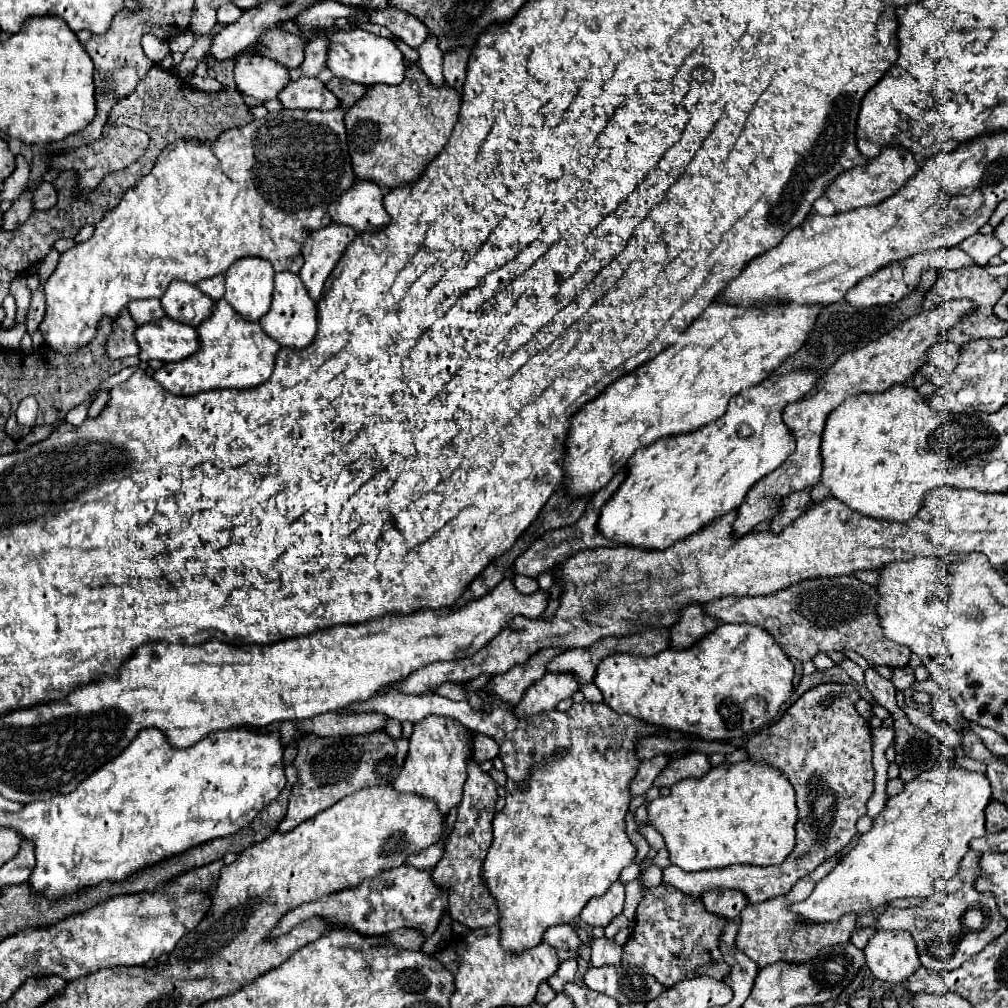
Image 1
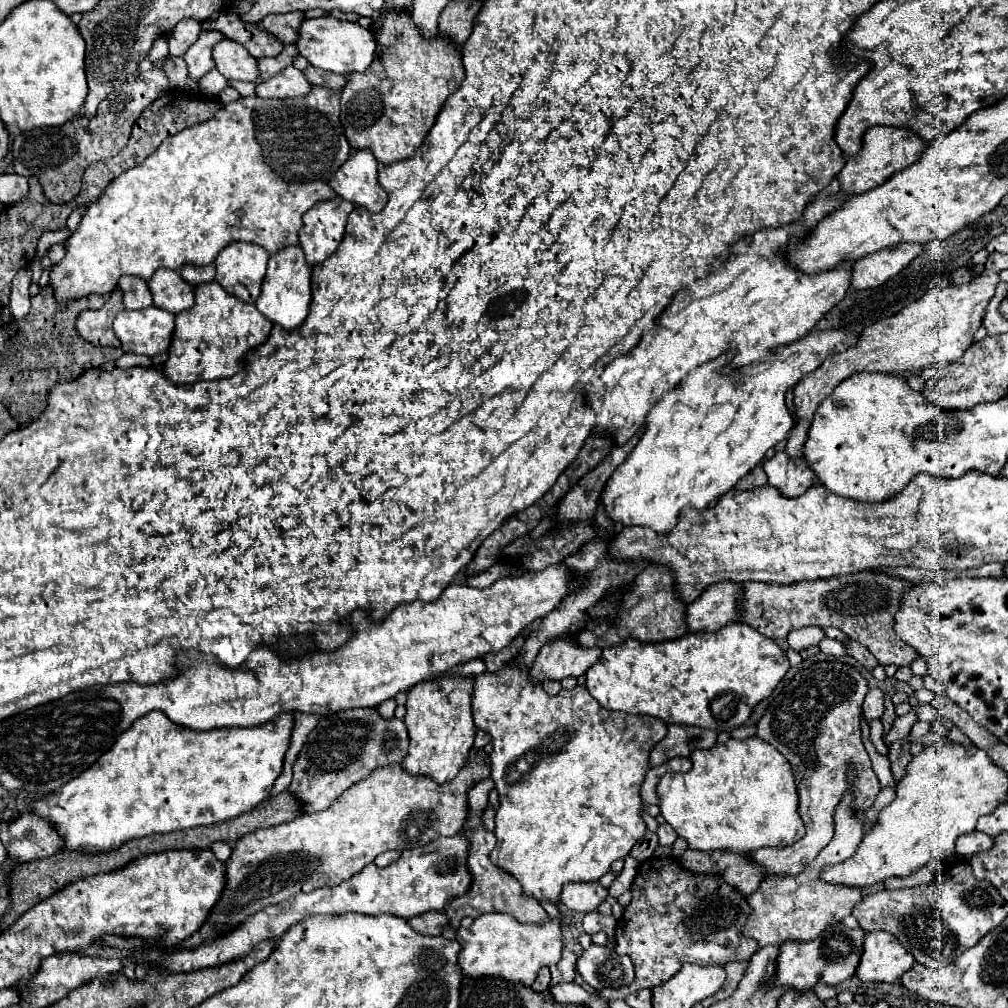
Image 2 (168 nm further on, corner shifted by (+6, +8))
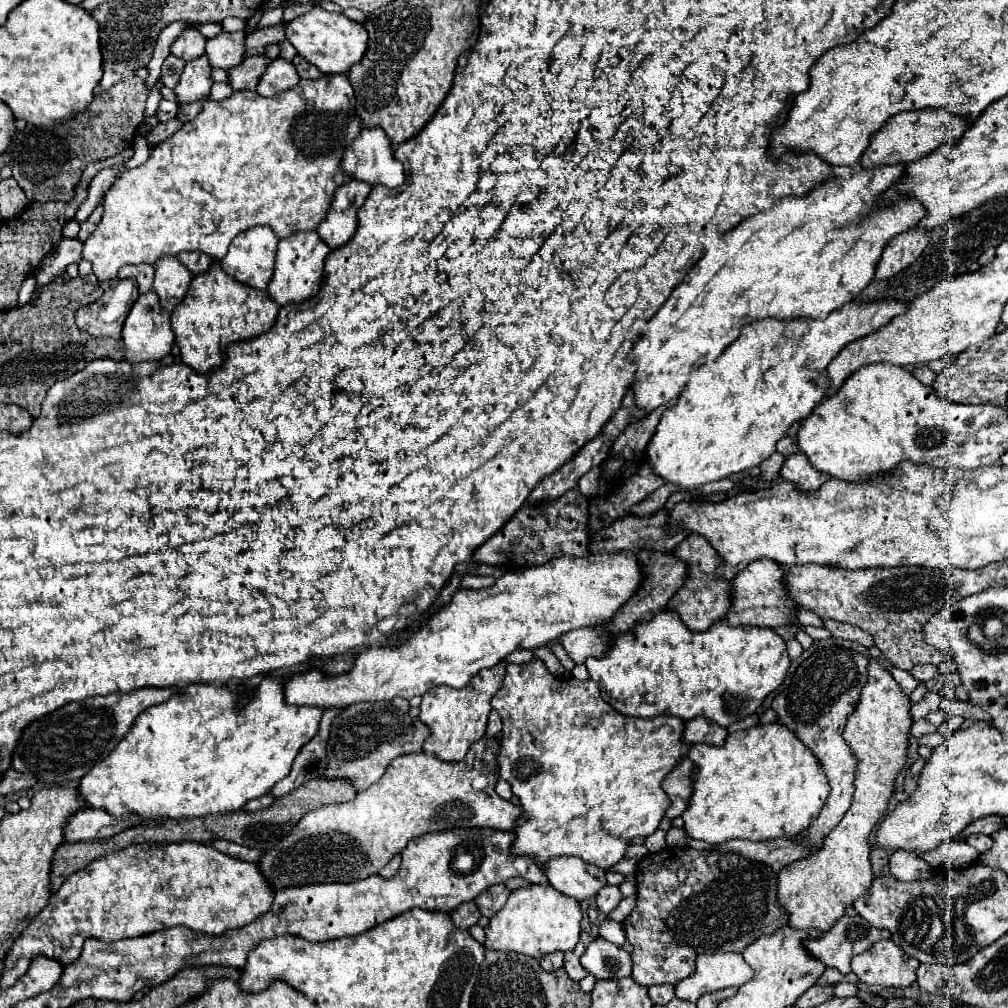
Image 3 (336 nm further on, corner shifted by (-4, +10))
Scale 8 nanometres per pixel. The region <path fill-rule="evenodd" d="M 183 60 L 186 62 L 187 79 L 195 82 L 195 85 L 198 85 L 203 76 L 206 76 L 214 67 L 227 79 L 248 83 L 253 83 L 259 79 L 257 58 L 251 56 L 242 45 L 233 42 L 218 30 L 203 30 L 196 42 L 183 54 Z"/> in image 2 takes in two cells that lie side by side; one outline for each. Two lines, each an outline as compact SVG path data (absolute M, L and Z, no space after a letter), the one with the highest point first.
M203 30L196 42L183 54L187 79L195 82L195 85L198 85L203 76L215 67L212 61L212 48L223 38L227 38L226 35L218 30Z
M228 37L213 46L212 61L216 70L224 78L248 83L259 79L257 58L251 56L242 45L233 42Z

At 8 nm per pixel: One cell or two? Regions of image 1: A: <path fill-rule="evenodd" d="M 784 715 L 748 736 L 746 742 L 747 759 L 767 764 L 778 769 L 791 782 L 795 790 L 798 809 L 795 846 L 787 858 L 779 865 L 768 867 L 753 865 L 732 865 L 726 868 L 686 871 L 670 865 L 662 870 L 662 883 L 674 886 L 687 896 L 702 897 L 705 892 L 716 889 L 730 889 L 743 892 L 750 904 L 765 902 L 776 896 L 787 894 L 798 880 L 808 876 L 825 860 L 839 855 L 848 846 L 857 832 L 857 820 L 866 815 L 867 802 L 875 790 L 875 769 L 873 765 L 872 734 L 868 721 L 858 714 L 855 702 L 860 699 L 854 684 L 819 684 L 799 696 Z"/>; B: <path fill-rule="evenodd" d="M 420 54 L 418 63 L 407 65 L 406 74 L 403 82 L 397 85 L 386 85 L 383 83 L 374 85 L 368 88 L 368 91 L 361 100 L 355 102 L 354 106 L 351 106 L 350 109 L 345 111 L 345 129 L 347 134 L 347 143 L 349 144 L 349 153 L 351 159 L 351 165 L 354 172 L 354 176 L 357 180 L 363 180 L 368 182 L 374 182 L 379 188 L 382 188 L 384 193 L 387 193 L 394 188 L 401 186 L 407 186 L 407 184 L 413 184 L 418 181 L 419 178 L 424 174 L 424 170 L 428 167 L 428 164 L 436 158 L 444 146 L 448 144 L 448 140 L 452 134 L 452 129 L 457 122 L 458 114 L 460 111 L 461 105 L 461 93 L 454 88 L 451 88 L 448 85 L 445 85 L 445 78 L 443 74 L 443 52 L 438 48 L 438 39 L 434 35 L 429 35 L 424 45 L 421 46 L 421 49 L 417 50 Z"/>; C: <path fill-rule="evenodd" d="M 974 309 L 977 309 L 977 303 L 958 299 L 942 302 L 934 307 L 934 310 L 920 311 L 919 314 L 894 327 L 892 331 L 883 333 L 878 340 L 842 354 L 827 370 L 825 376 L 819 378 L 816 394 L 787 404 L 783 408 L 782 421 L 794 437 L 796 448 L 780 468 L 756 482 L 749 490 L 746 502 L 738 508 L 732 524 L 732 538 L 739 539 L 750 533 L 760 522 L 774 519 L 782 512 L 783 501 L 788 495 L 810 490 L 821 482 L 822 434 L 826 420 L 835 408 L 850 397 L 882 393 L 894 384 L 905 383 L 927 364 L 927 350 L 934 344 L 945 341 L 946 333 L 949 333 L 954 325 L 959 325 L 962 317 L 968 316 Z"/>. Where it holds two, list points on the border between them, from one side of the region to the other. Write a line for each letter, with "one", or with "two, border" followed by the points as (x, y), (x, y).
A: one
B: two, border (417, 63), (418, 67), (433, 85), (439, 87), (444, 85)
C: one

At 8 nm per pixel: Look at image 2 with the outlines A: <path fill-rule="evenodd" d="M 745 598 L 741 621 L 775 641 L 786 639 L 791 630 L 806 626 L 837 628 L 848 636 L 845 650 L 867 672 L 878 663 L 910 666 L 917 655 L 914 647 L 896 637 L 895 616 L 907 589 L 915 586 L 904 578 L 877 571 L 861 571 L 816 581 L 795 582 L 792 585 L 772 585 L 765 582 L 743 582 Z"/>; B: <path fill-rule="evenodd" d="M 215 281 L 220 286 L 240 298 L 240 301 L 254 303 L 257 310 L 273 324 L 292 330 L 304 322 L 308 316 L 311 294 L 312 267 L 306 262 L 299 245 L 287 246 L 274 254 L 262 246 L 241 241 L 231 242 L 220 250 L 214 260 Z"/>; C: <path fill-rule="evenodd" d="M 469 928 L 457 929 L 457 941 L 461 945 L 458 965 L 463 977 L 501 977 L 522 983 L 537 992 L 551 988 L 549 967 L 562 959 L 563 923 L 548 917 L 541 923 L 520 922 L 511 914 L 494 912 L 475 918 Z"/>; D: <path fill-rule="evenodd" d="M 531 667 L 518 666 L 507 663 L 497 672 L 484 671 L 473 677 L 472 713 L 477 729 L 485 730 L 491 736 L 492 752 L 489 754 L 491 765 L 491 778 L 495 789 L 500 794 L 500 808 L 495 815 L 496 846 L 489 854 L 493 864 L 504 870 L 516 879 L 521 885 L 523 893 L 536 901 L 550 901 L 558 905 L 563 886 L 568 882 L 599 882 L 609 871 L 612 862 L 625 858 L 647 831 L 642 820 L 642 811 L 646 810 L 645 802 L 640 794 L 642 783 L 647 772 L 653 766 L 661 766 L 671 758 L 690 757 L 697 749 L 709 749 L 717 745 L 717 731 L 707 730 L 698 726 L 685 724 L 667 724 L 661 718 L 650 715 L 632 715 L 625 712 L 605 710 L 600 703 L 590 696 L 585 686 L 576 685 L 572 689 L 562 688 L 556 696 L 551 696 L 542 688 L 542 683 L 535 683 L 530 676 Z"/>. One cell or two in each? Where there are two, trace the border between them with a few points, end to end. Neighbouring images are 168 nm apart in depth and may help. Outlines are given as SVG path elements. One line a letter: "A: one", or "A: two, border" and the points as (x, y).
A: two, border (848, 637), (861, 643), (879, 662)
B: two, border (271, 255), (268, 258), (255, 302)
C: two, border (548, 967), (543, 966), (537, 972), (531, 987)
D: two, border (668, 724), (665, 736), (648, 753), (648, 760), (651, 766)

